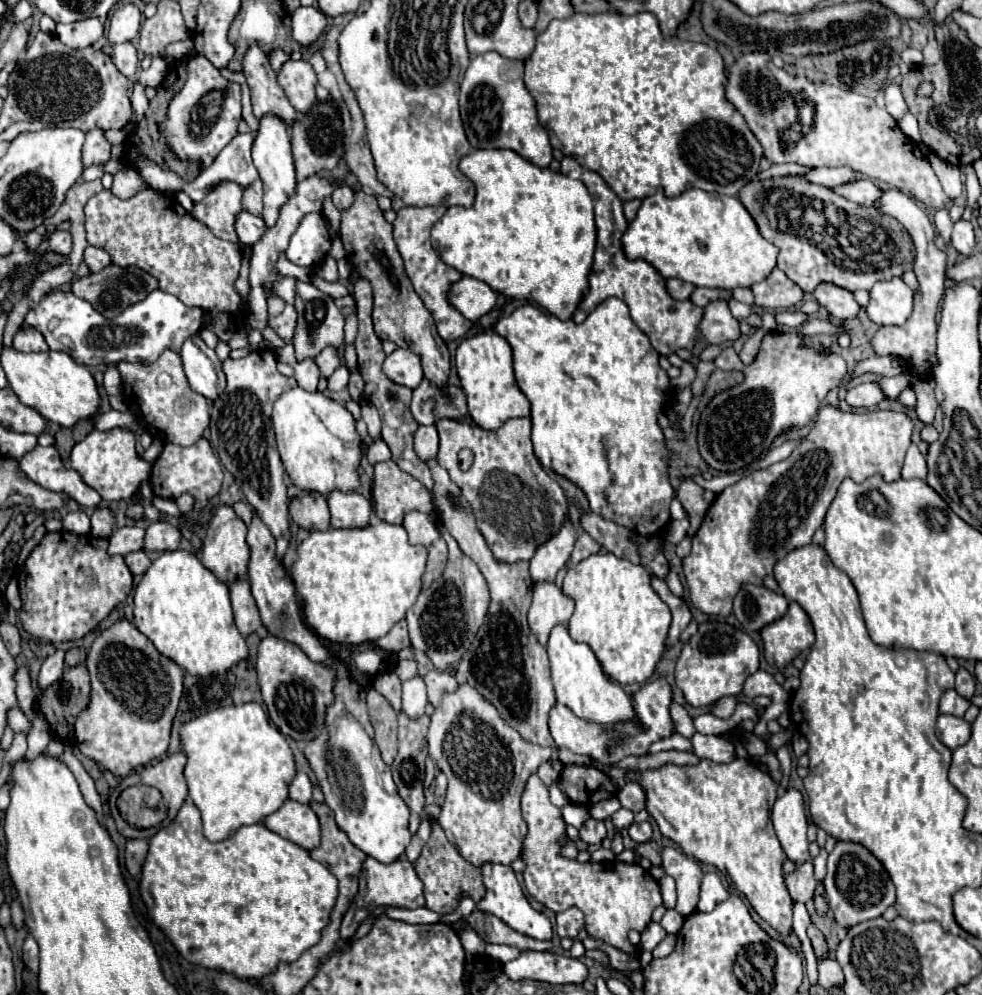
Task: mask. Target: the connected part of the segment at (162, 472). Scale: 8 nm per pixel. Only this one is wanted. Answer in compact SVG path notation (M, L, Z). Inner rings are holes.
M203 437L189 447L167 443L159 459L153 463L153 471L151 471L151 485L155 495L165 499L177 499L183 493L191 493L197 499L195 511L203 509L209 503L209 499L219 493L221 481L223 481L223 471L219 459L215 457L209 441Z

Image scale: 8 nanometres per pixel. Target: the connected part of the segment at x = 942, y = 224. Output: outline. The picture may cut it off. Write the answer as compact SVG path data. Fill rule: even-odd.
M943 207L943 209L939 209L939 211L935 213L935 227L937 227L937 231L945 237L945 241L949 241L949 239L951 239L953 221L951 221L951 217L949 217L947 207Z

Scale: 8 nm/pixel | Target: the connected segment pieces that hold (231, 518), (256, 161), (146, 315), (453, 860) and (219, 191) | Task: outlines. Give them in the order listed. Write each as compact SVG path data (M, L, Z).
M219 507L217 513L213 515L207 535L203 541L203 551L201 551L201 561L203 565L223 583L233 583L237 579L243 579L247 575L247 563L249 563L249 547L245 543L247 535L247 525L235 515L231 507Z
M263 115L259 119L259 129L255 133L255 141L253 141L253 165L259 171L259 177L263 181L263 189L265 189L265 209L263 209L263 221L267 227L271 227L277 221L277 211L279 207L285 203L285 199L289 199L289 195L293 195L295 191L295 165L293 165L293 157L291 157L291 137L289 137L289 127L285 125L283 119L279 119L277 115Z
M57 289L45 295L45 299L29 311L23 323L37 327L37 331L45 335L49 349L65 351L85 365L115 365L119 361L149 365L165 349L179 351L185 339L199 335L205 327L203 313L203 309L185 307L177 297L155 289L143 301L129 305L121 315L107 319L69 289Z
M431 823L431 837L423 845L421 857L415 863L417 877L423 881L425 887L425 901L427 909L439 913L439 915L449 915L459 907L459 897L471 897L471 899L481 899L485 895L485 885L481 883L481 875L477 875L477 867L471 865L469 861L461 859L459 851L445 839L445 833L441 831L439 823Z
M223 181L215 185L203 201L195 203L193 217L203 221L219 239L237 241L233 231L233 219L237 211L241 211L241 195L243 187L231 181Z

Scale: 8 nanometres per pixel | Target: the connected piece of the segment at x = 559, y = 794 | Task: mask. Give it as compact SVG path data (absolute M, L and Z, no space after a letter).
M553 781L553 783L551 783L549 793L551 793L551 803L553 803L553 805L563 807L563 805L567 805L567 803L569 803L567 795L565 795L565 793L561 791L561 787L559 787L559 781Z

